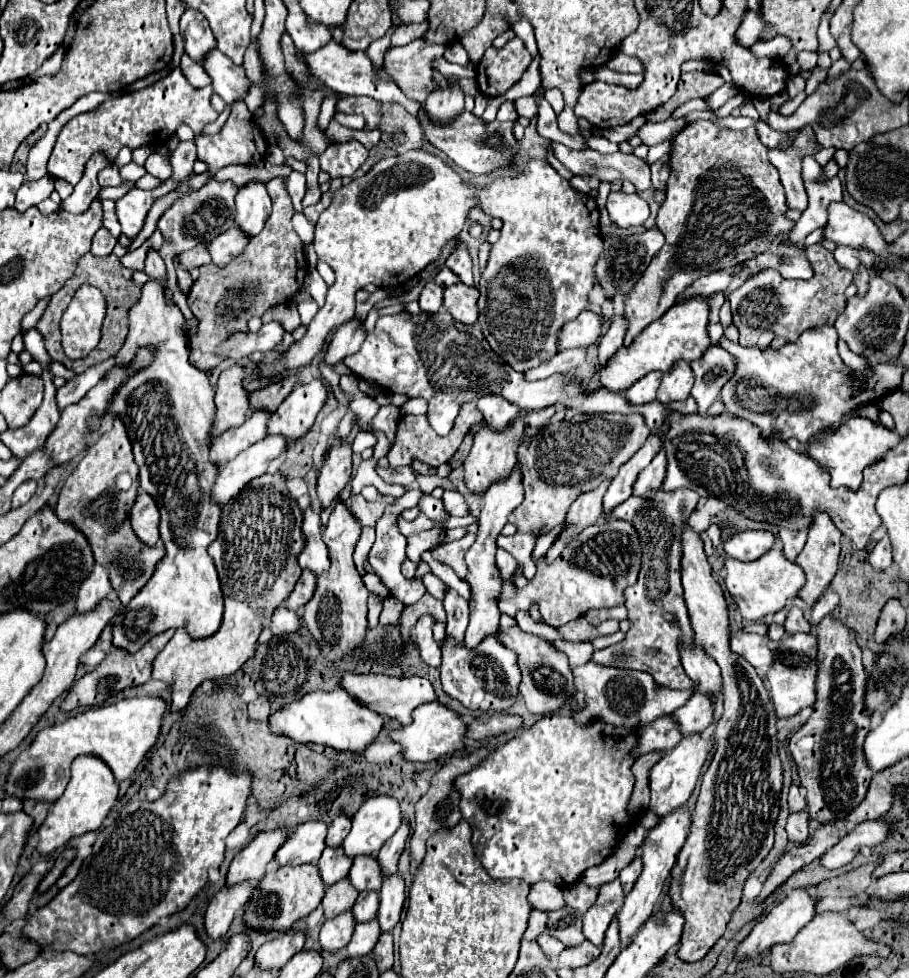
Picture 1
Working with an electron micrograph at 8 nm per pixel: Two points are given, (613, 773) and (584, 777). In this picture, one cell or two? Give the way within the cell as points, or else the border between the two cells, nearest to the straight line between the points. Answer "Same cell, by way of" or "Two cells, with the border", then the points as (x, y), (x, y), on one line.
Same cell, by way of (597, 770)

